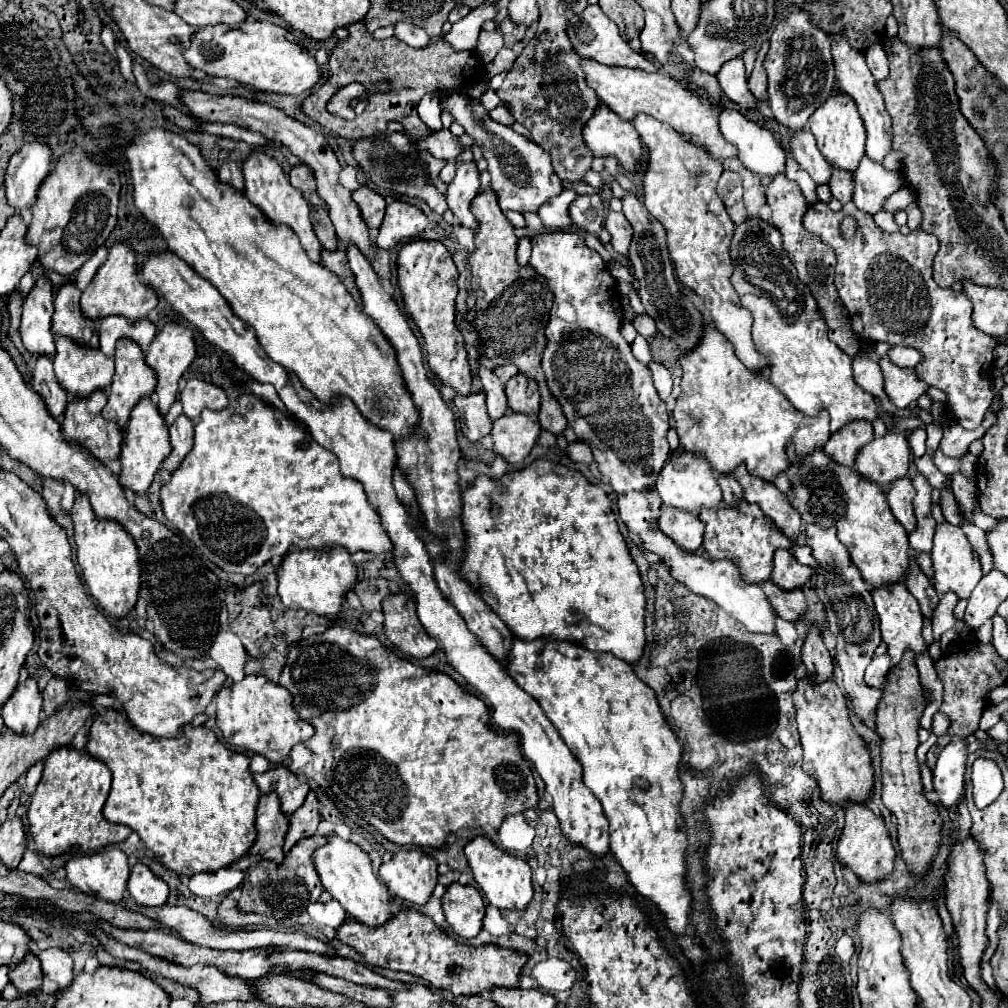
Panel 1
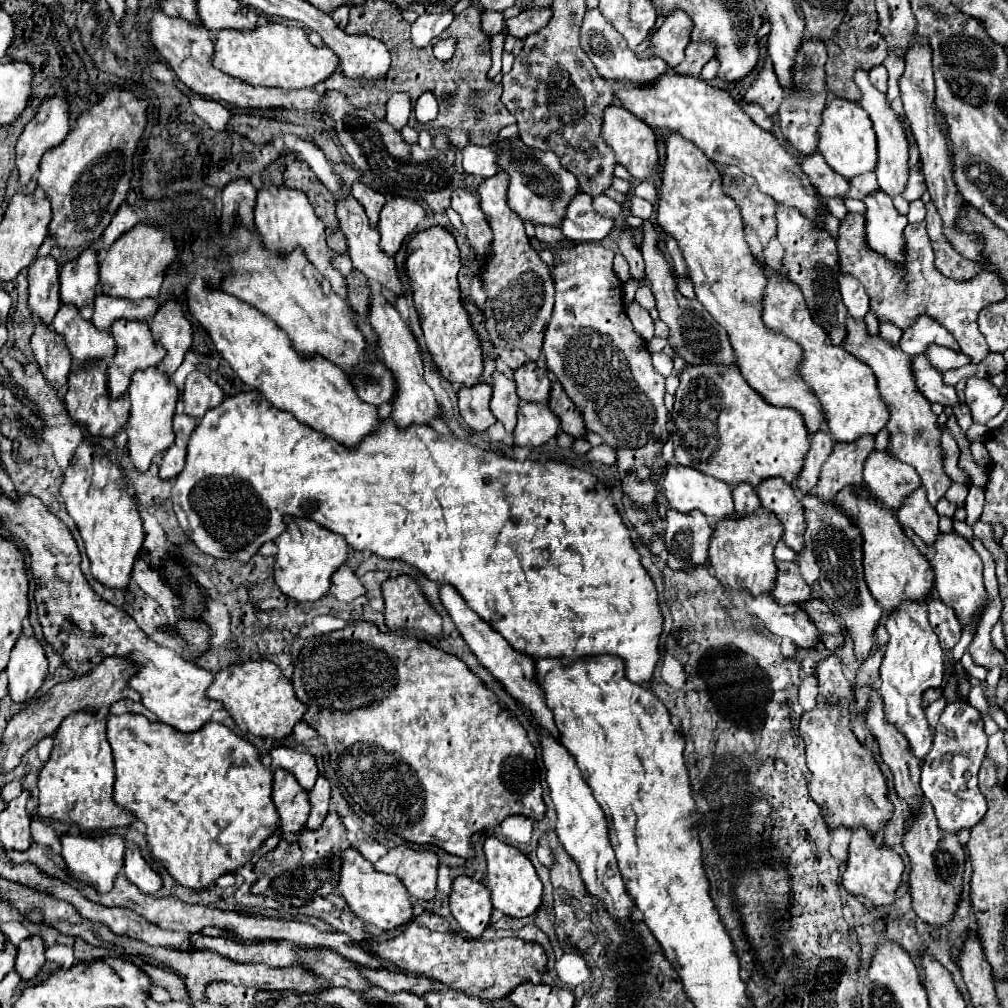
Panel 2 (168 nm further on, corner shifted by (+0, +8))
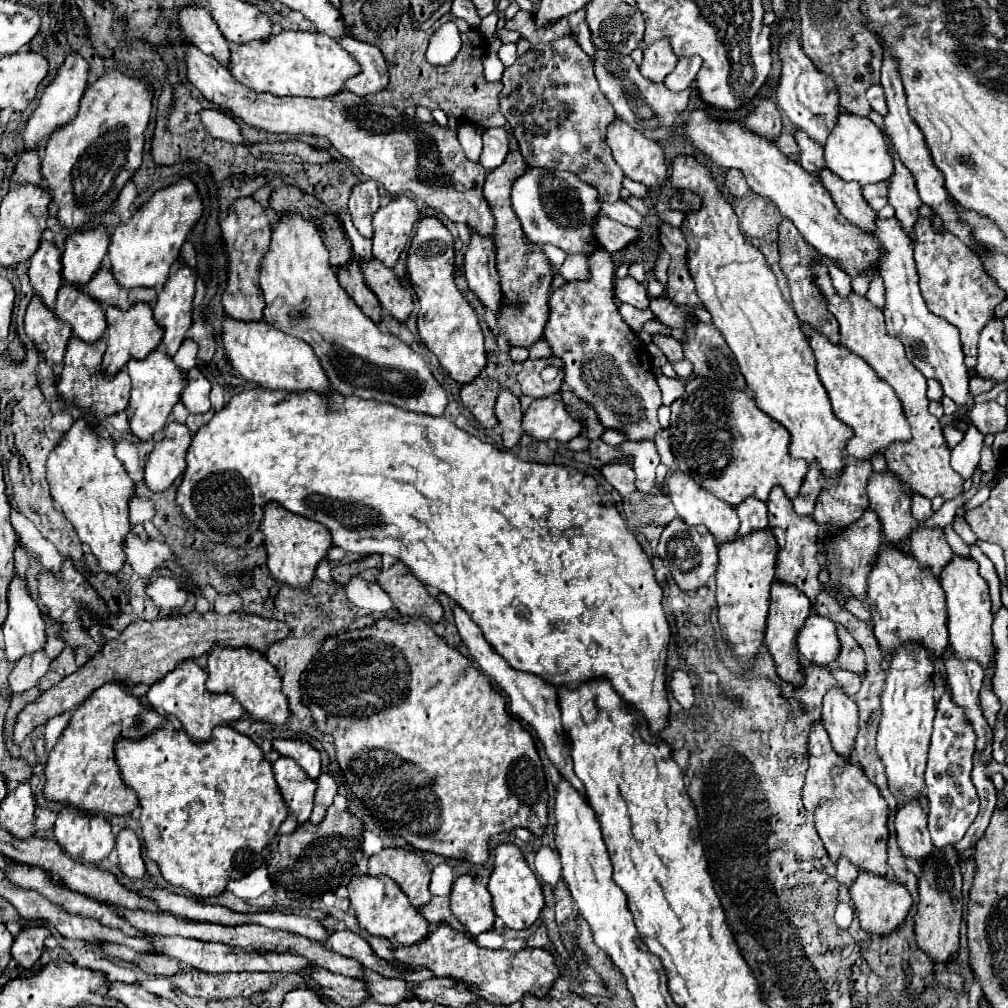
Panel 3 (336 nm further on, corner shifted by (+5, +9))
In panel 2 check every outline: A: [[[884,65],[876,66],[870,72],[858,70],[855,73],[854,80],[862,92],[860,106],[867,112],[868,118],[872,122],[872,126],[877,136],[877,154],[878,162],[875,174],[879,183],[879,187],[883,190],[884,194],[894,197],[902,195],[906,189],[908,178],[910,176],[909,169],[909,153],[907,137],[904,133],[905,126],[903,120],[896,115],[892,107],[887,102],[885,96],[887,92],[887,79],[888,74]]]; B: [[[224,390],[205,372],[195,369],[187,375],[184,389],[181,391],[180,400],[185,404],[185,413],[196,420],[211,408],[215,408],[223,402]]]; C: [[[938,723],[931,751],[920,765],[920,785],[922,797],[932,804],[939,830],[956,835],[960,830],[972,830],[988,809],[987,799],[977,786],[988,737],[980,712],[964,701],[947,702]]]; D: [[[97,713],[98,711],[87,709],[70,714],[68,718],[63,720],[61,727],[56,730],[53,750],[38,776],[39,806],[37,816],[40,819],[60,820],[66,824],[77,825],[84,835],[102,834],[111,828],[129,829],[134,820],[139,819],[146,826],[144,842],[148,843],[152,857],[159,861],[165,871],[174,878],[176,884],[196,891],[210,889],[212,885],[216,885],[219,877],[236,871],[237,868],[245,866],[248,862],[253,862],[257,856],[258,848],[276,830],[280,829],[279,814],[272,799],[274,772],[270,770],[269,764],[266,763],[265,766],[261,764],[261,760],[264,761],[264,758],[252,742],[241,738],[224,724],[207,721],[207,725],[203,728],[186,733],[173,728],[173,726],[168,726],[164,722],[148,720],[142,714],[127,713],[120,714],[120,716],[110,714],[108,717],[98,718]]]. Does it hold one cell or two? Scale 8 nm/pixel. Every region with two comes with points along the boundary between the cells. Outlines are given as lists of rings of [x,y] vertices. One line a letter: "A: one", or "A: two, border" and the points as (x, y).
A: two, border (868, 73), (870, 83), (884, 94)
B: one
C: one
D: two, border (107, 717), (106, 737), (111, 749), (115, 776), (112, 798), (136, 818)

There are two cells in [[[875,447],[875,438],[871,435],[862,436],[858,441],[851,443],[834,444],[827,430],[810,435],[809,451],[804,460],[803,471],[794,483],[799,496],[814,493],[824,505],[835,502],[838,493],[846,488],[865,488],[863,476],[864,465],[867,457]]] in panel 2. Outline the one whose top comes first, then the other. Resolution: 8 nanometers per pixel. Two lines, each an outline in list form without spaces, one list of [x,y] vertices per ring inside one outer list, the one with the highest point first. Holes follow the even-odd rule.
[[[827,430],[810,435],[809,451],[807,451],[804,460],[803,471],[794,483],[794,489],[799,496],[806,496],[814,491],[819,481],[822,466],[829,458],[833,447],[834,443]]]
[[[871,435],[851,443],[834,444],[813,491],[819,501],[830,505],[846,488],[865,488],[864,465],[874,447],[875,438]]]

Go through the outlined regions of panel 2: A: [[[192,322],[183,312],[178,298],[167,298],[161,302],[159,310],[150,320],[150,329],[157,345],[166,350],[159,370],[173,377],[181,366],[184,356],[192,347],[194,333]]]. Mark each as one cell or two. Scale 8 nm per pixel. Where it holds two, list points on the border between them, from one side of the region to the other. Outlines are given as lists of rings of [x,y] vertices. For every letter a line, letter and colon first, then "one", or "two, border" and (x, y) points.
A: one

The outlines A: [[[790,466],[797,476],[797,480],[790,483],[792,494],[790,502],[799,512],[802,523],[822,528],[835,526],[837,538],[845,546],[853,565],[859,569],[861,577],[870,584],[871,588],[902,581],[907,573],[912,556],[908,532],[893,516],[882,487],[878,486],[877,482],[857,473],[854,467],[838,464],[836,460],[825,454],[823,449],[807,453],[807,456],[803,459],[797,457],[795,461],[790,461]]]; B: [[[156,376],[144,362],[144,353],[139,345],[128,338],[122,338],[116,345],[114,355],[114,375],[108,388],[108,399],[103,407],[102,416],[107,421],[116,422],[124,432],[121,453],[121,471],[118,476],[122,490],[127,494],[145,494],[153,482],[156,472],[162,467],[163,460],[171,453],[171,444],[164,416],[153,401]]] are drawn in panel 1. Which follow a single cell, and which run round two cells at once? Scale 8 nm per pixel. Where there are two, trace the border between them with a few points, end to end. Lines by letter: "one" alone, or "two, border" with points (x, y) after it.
A: one
B: two, border (152, 397), (144, 397), (130, 411), (124, 431)

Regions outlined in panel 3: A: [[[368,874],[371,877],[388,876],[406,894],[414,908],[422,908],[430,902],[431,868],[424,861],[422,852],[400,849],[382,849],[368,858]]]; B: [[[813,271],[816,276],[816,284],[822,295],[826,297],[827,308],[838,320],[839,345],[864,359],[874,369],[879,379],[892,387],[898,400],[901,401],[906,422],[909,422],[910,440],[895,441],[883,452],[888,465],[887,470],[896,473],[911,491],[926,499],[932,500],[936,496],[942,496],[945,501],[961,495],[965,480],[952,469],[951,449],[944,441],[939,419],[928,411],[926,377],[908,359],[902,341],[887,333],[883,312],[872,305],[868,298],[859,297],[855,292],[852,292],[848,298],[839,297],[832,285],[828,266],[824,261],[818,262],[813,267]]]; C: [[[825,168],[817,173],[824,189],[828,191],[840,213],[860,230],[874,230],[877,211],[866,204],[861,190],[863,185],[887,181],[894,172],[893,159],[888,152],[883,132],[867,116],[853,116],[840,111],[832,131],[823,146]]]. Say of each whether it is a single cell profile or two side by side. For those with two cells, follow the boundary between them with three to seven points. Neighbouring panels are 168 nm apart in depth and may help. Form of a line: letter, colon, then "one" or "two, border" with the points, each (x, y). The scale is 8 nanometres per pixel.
A: one
B: one
C: two, border (825, 168), (828, 168), (844, 180), (857, 182), (861, 186)

